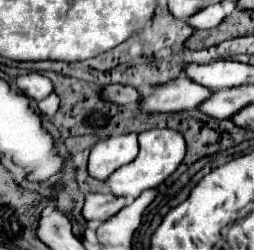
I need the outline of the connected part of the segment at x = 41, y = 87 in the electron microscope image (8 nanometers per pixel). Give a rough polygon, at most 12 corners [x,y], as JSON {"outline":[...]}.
{"outline":[[45,75],[17,77],[17,87],[31,99],[41,101],[53,91]]}

